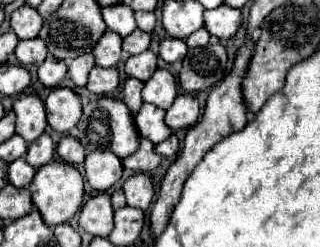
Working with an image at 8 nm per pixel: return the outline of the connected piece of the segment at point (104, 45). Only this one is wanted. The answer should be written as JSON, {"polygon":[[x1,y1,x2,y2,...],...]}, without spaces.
{"polygon":[[106,31,98,45,94,47,94,57,96,57,96,65,100,67,116,67,116,63,120,61,120,49,122,45,122,37,118,33,112,33,112,31]]}

